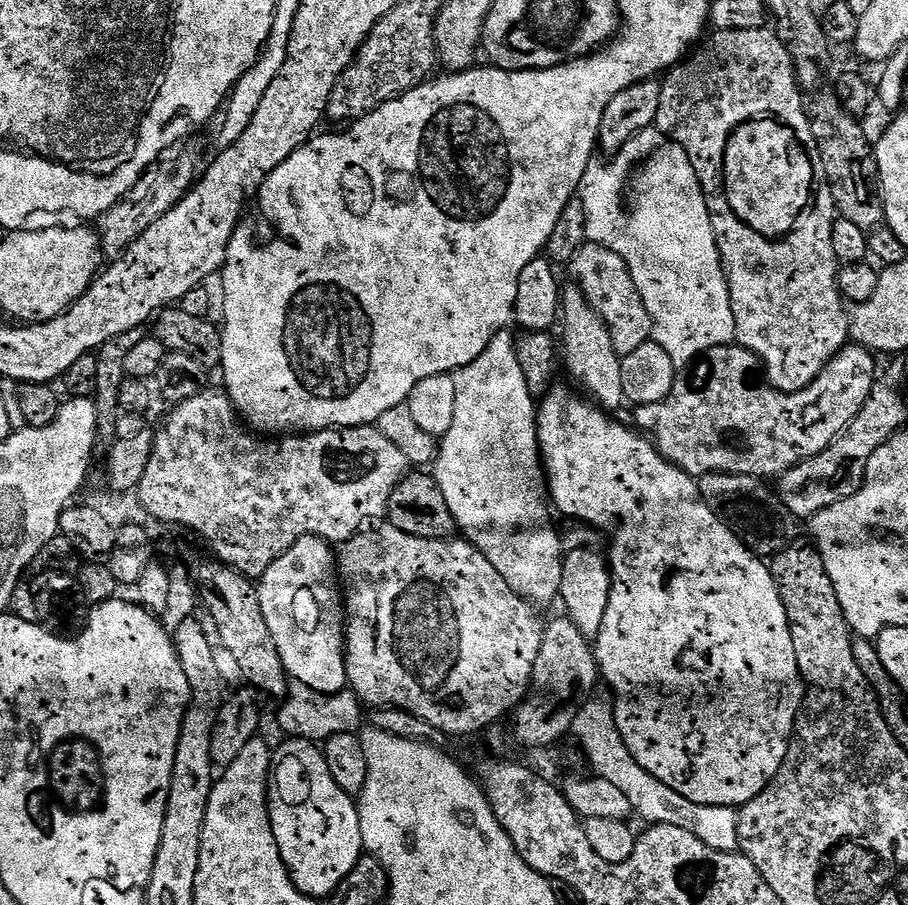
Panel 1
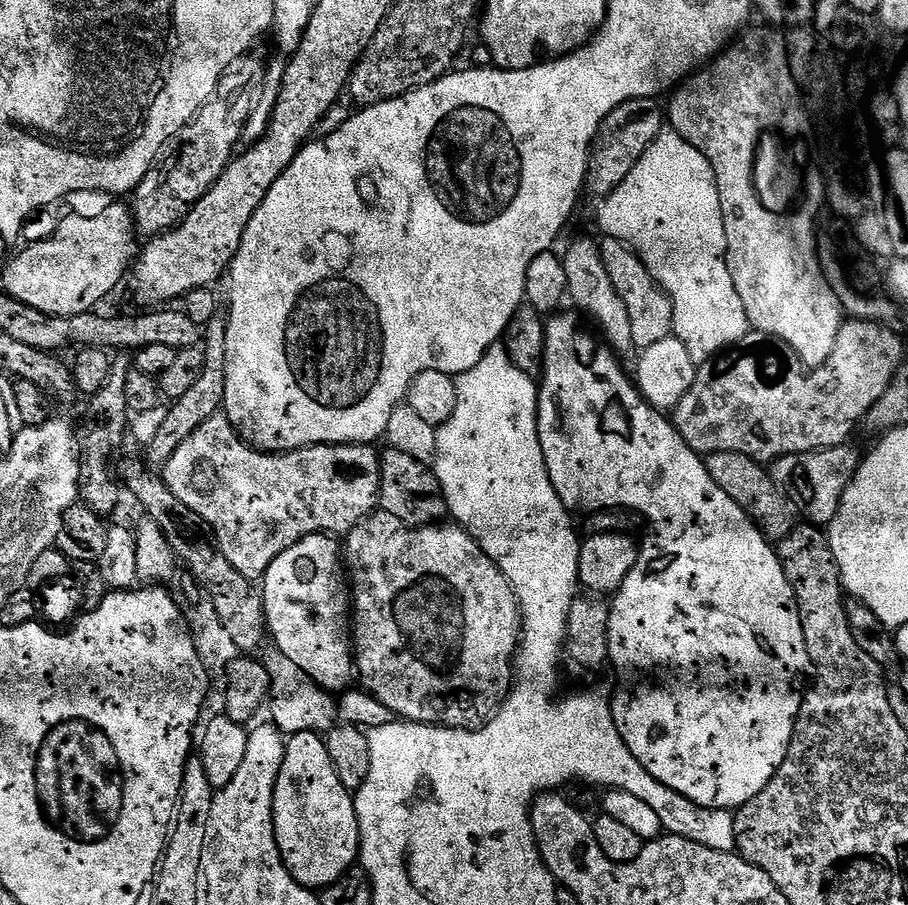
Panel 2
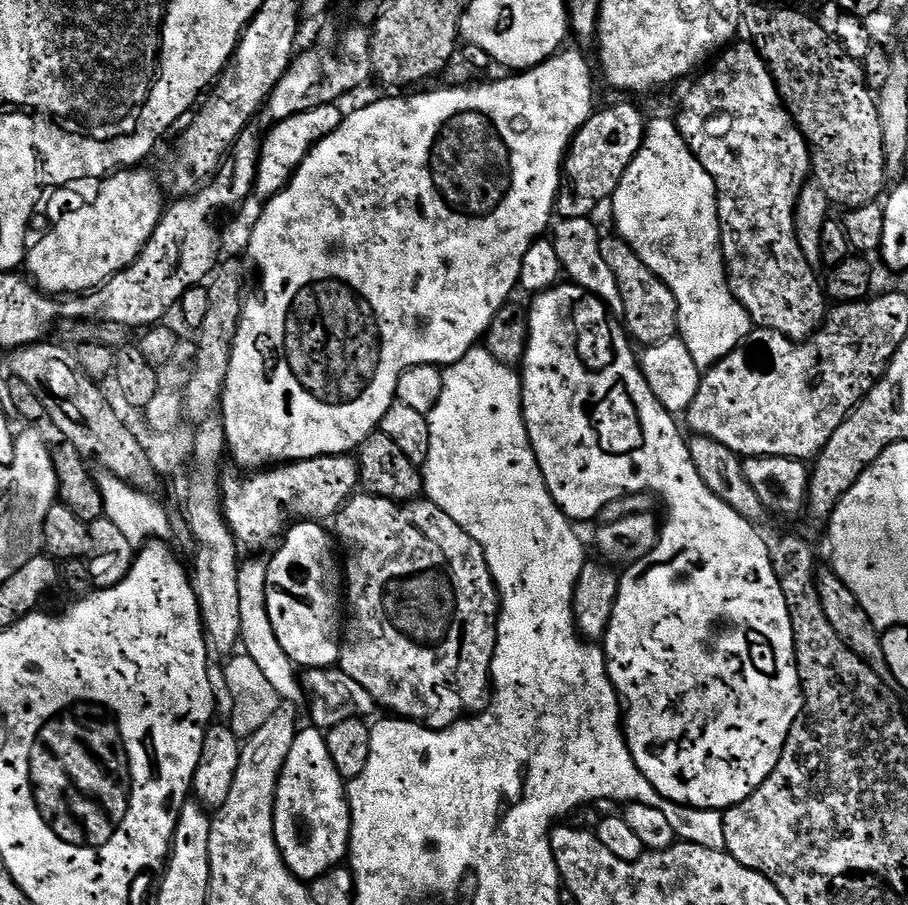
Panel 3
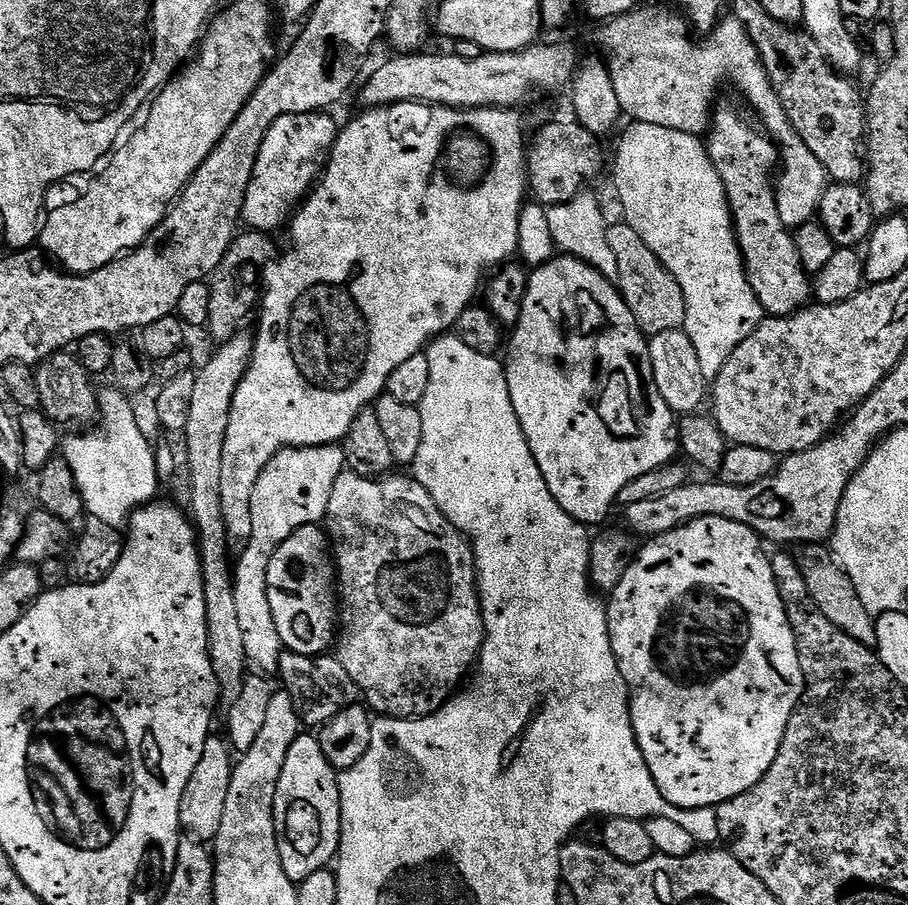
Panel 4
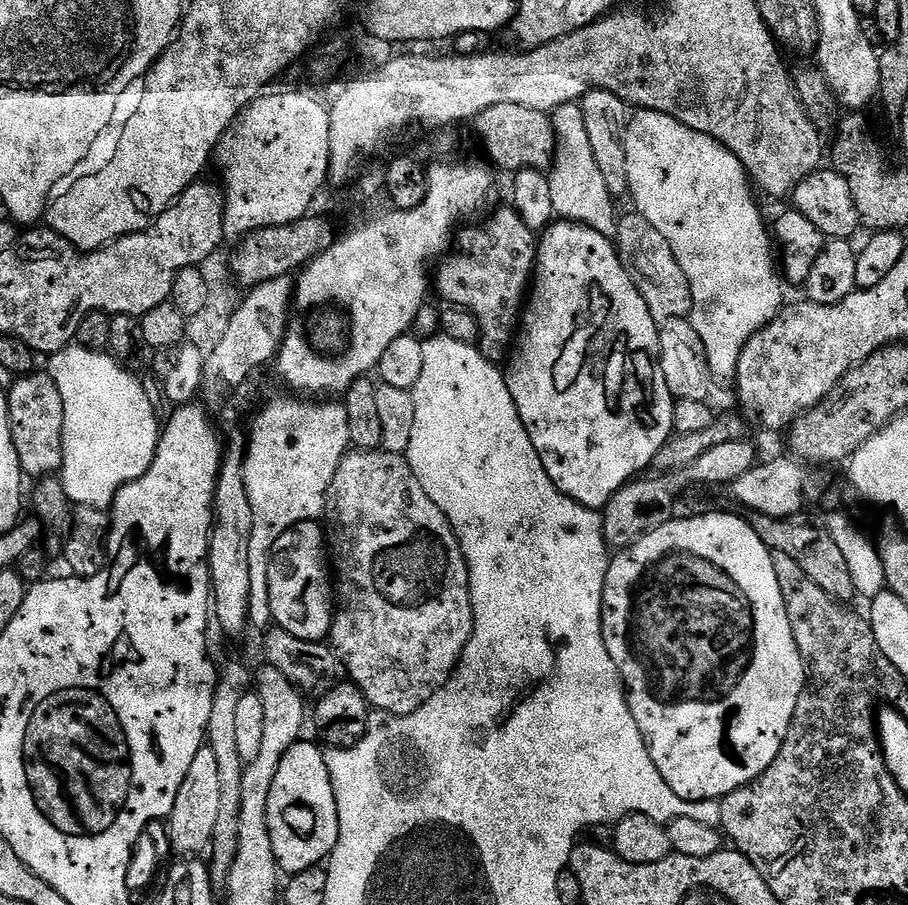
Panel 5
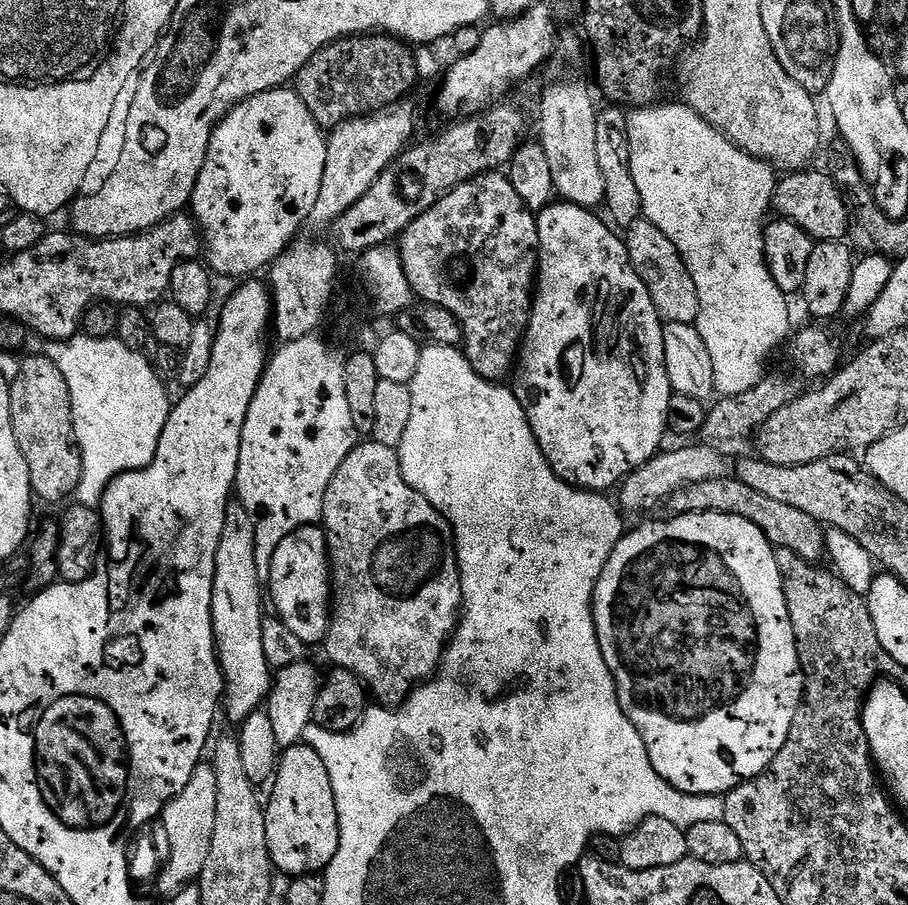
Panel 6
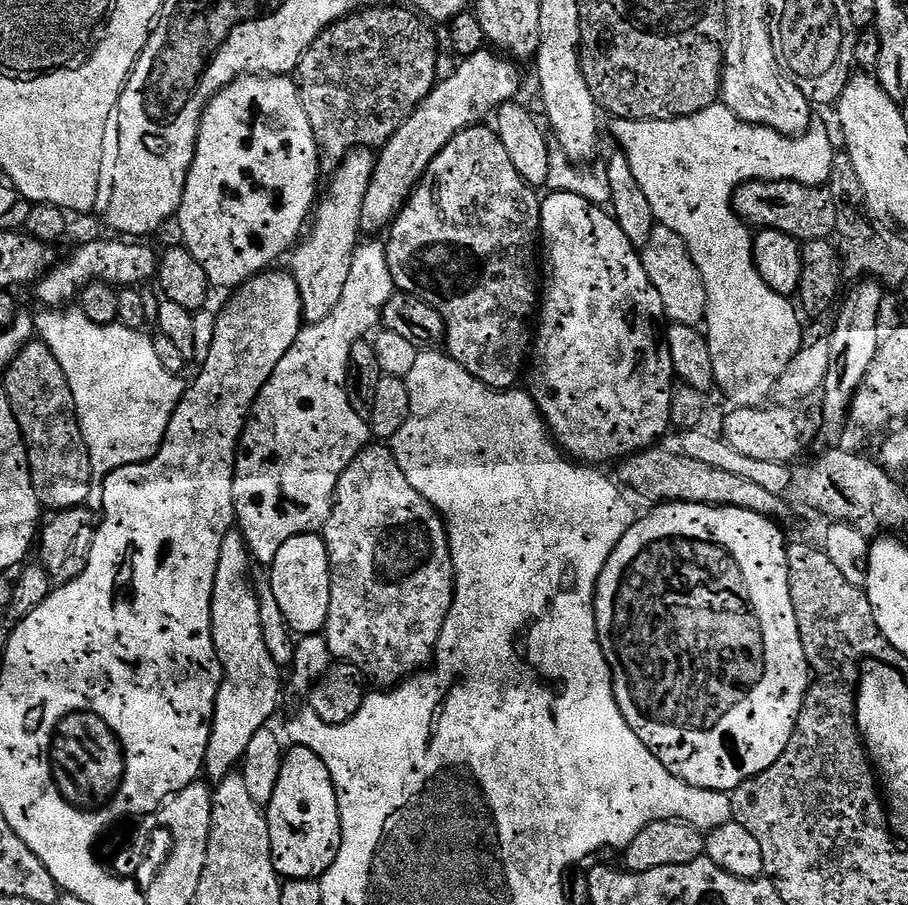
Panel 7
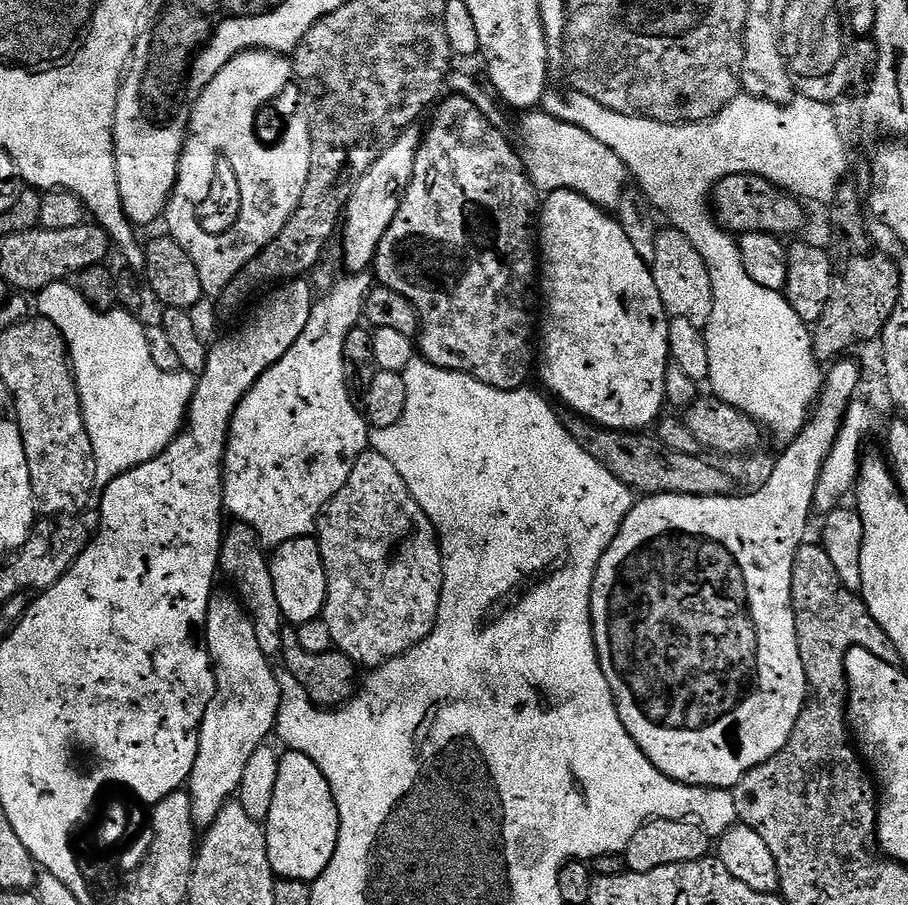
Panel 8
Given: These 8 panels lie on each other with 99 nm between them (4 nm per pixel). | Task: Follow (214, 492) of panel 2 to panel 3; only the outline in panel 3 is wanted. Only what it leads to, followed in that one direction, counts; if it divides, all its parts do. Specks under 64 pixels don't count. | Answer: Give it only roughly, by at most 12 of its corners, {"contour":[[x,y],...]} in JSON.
{"contour":[[351,455],[224,476],[224,517],[256,554],[284,508],[328,522],[360,484]]}

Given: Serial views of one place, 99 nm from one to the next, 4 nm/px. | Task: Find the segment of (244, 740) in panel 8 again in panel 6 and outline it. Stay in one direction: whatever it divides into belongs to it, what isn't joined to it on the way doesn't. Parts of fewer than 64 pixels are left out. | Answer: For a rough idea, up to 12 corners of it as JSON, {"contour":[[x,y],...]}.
{"contour":[[229,503],[212,632],[233,726],[265,707],[254,522]]}

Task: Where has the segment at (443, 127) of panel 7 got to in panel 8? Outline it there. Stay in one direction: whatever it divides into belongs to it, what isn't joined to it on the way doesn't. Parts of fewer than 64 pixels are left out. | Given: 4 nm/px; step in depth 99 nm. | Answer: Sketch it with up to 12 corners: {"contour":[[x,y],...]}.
{"contour":[[407,128],[362,174],[342,217],[344,264],[373,267],[414,178]]}

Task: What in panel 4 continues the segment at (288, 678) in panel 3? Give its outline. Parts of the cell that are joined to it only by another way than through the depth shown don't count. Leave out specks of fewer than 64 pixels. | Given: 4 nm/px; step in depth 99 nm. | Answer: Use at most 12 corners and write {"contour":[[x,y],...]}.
{"contour":[[343,447],[284,448],[250,498],[234,566],[248,664],[286,651],[268,597],[270,558],[328,515]]}

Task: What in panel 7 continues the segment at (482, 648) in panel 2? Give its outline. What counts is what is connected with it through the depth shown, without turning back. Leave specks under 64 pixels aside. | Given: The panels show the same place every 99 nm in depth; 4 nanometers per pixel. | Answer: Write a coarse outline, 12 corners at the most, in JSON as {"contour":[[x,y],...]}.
{"contour":[[369,443],[322,520],[323,637],[392,686],[452,605],[443,520]]}

